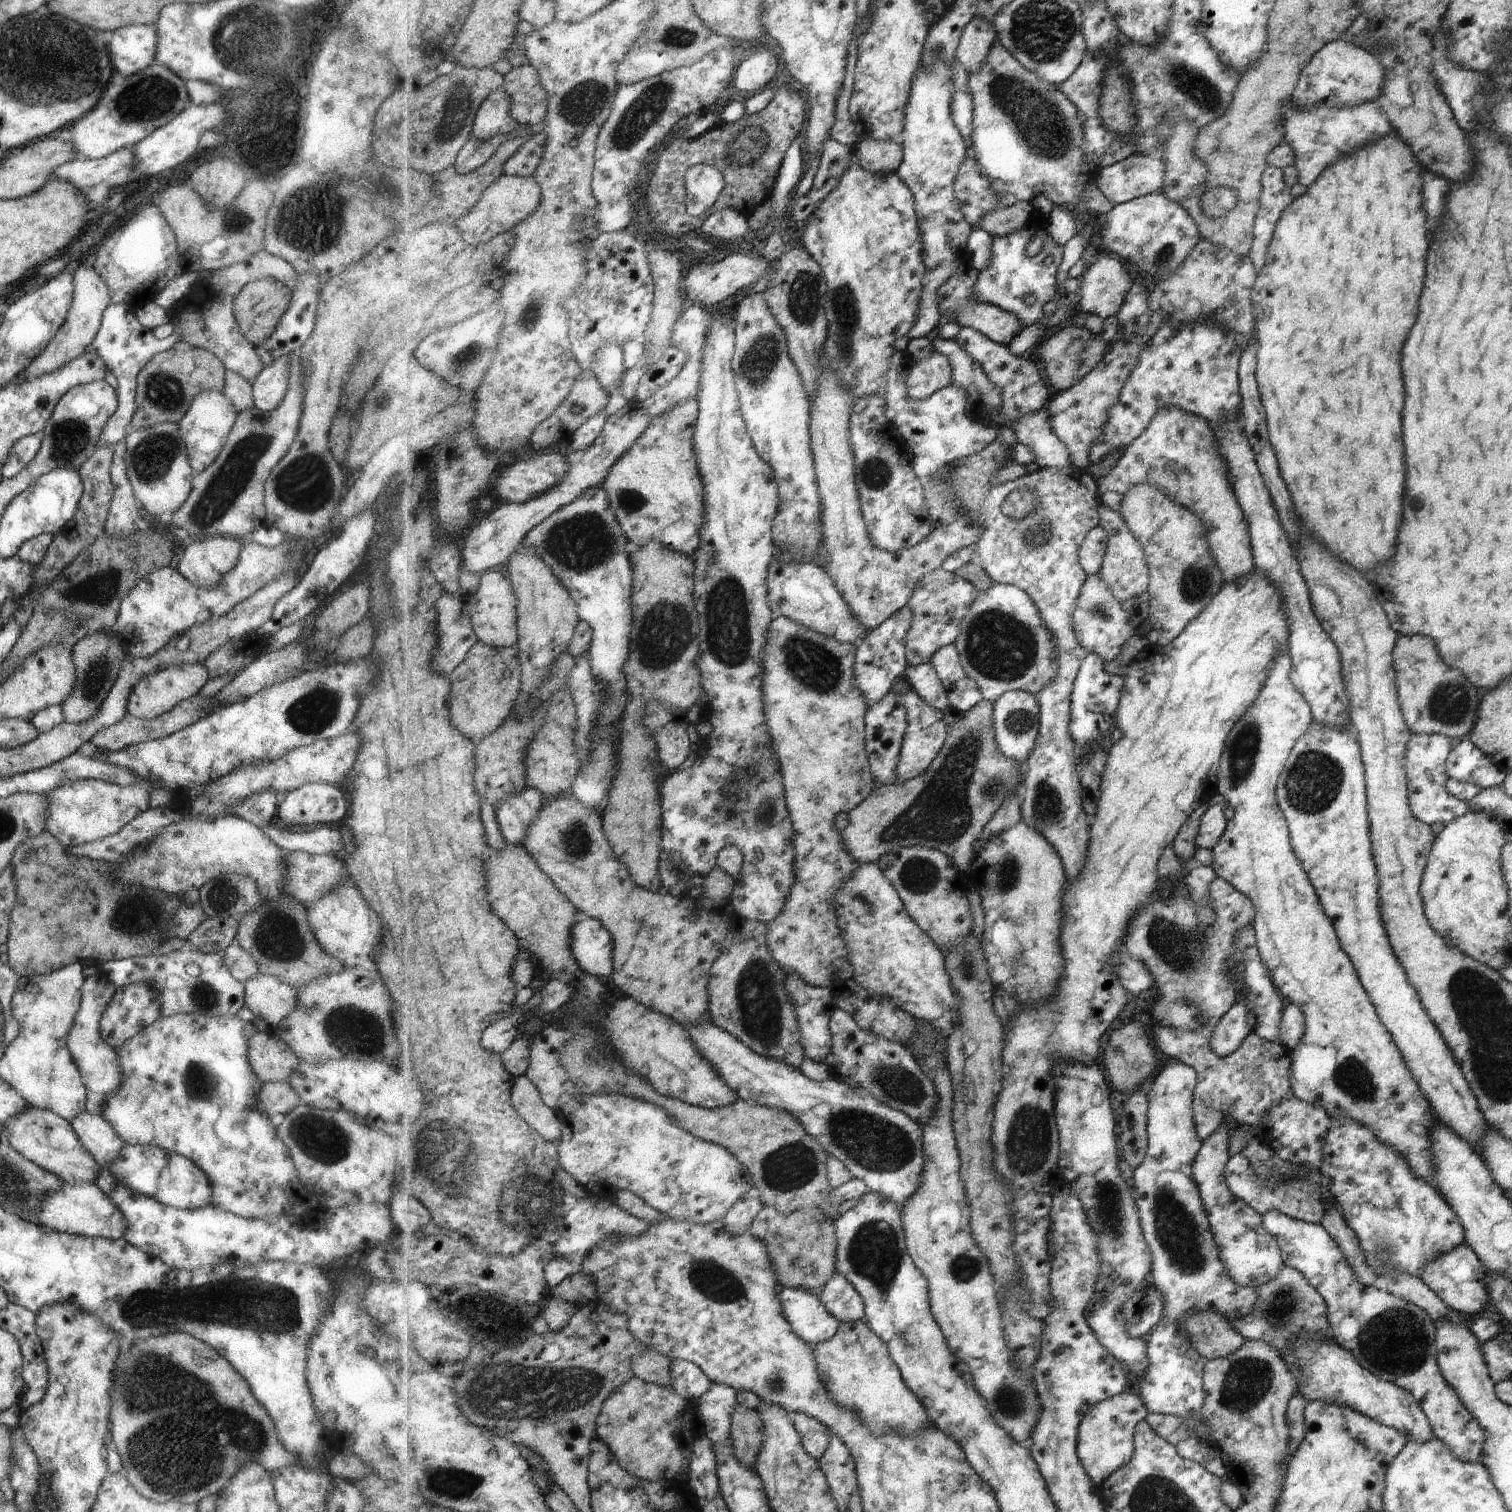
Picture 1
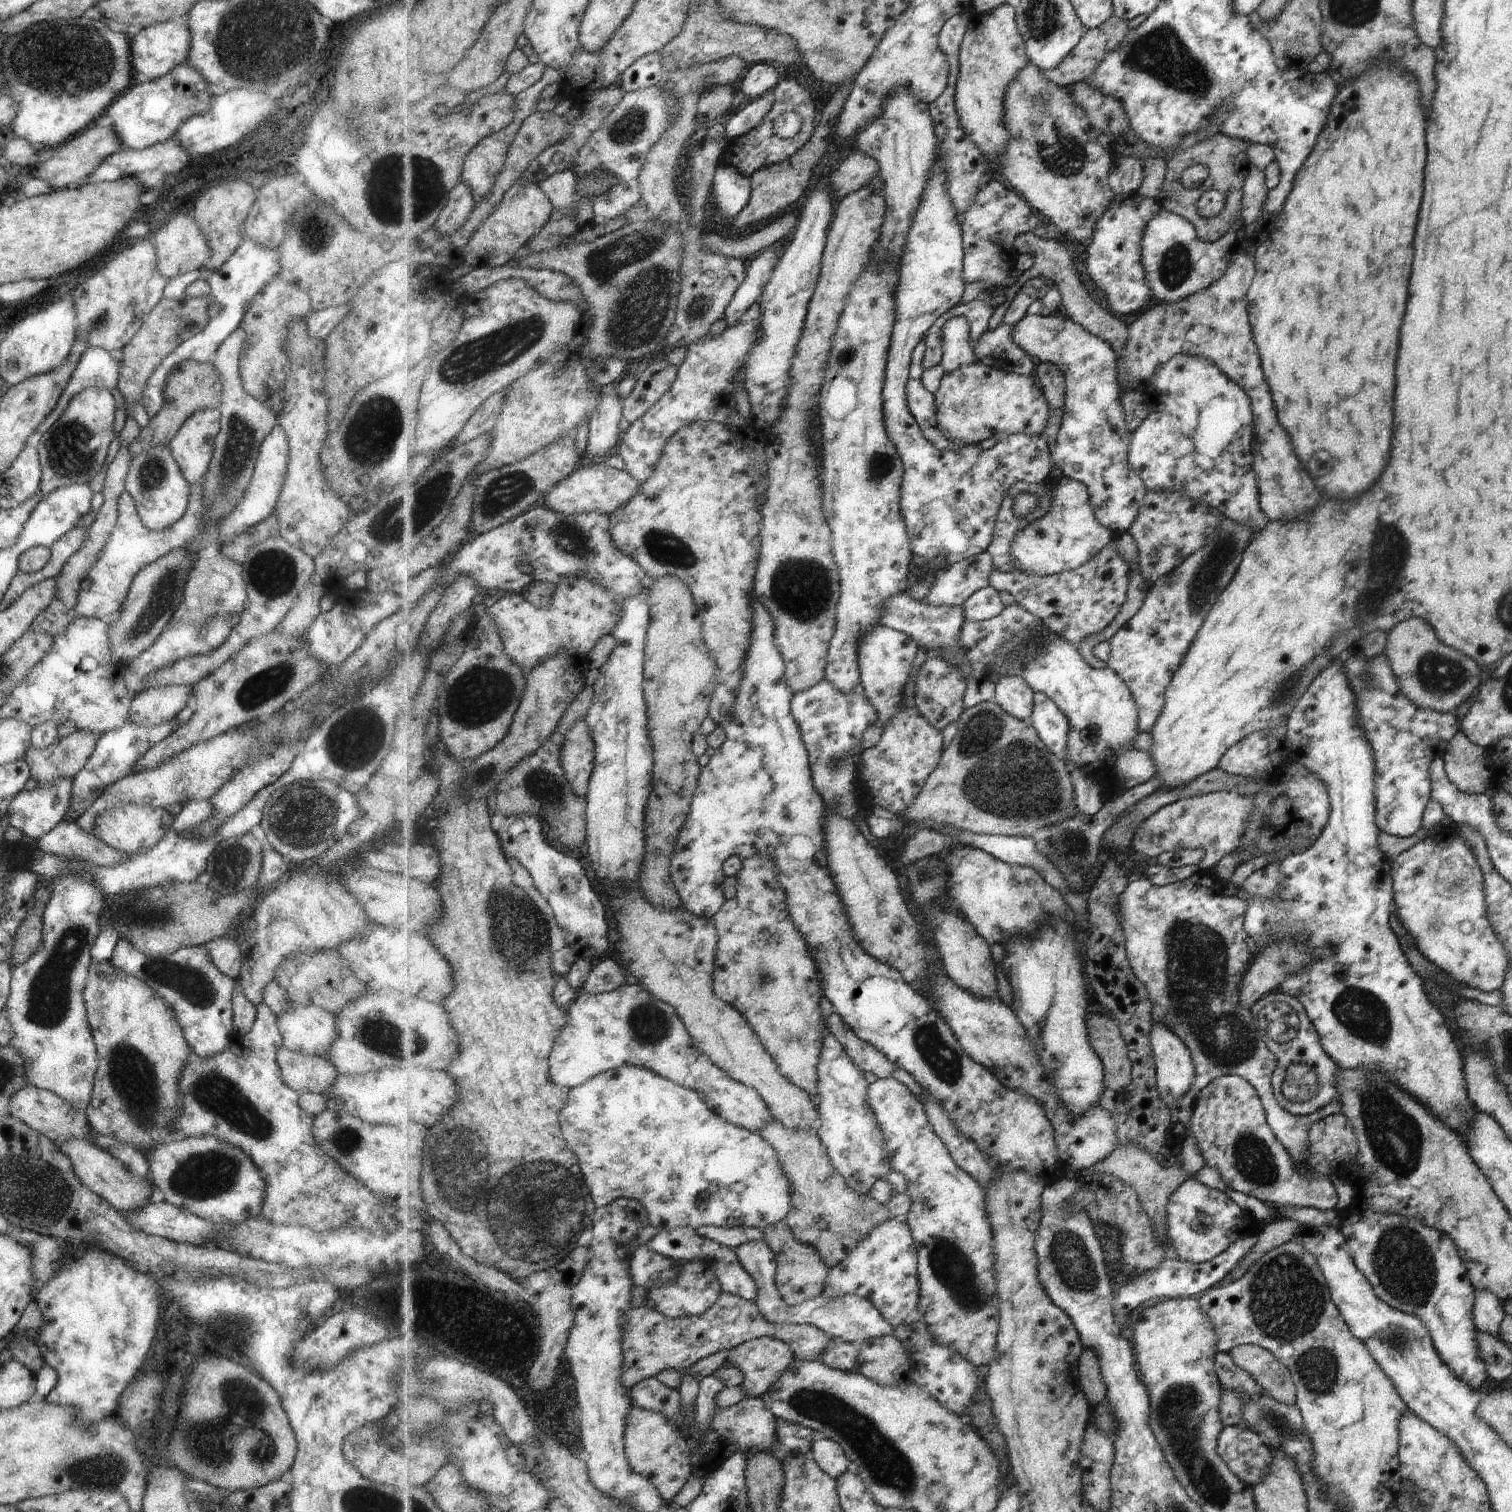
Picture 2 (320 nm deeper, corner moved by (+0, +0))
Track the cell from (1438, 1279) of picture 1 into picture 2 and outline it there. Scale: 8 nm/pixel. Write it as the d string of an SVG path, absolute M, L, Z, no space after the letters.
M1474 1290L1472 1321L1477 1332L1498 1338L1499 1323L1505 1316L1502 1302L1490 1291Z

